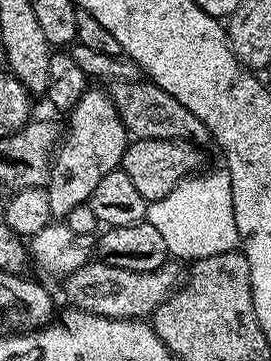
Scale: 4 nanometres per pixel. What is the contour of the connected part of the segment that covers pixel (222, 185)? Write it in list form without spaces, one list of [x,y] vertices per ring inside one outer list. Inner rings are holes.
[[[223,168],[209,174],[181,178],[174,192],[148,204],[146,221],[158,228],[169,255],[176,260],[195,260],[225,254],[240,246],[240,233],[234,224],[230,176]]]

